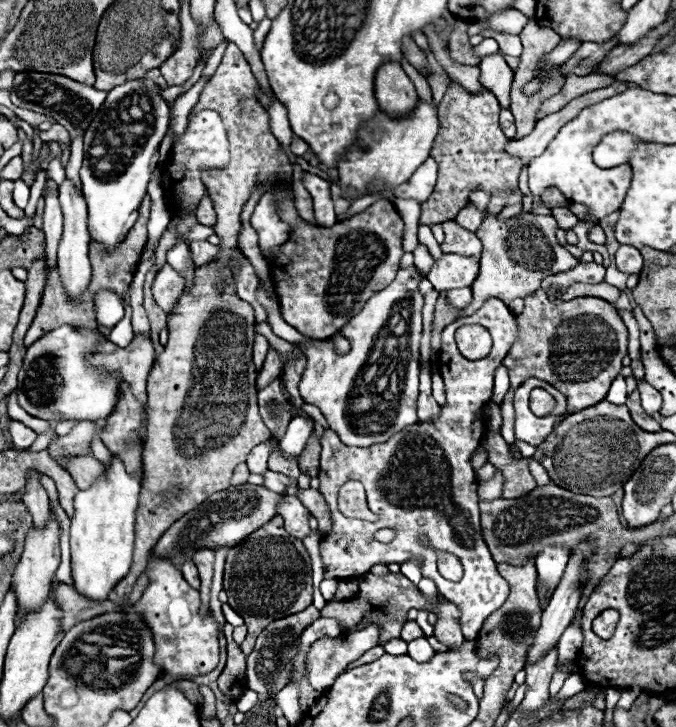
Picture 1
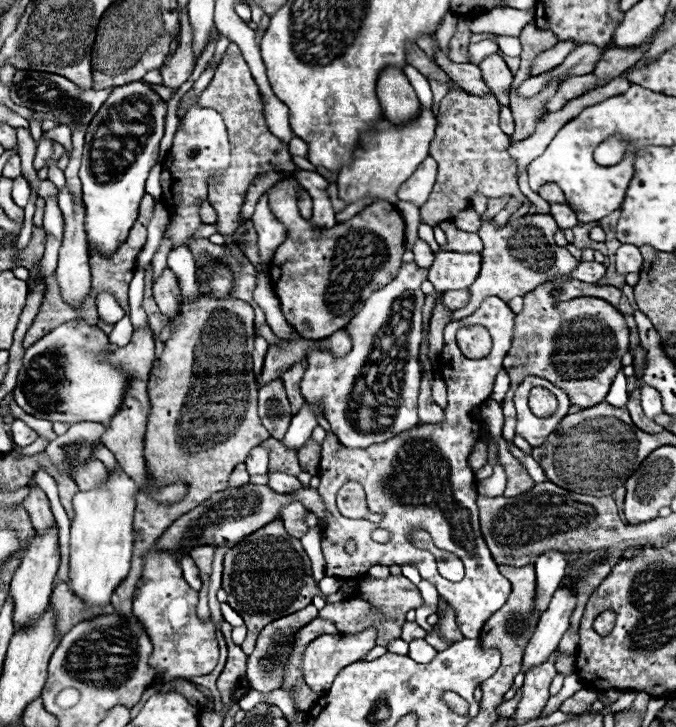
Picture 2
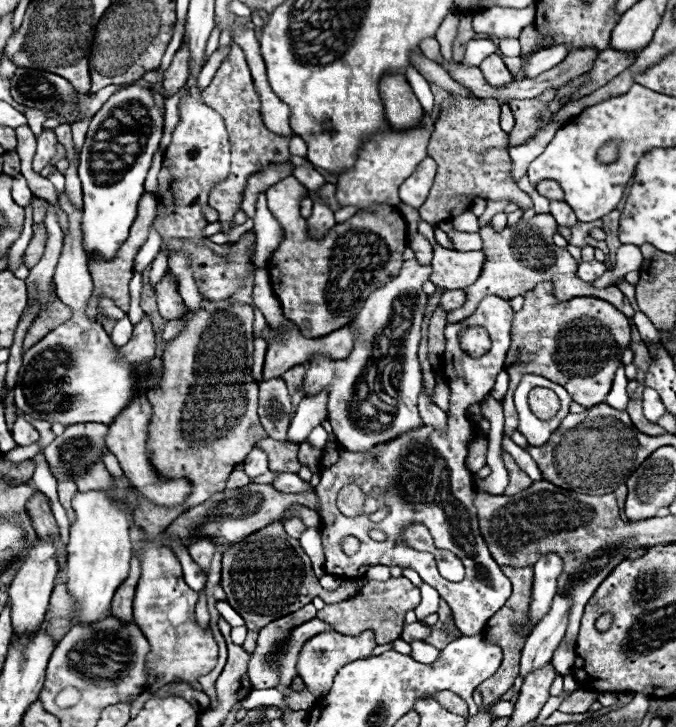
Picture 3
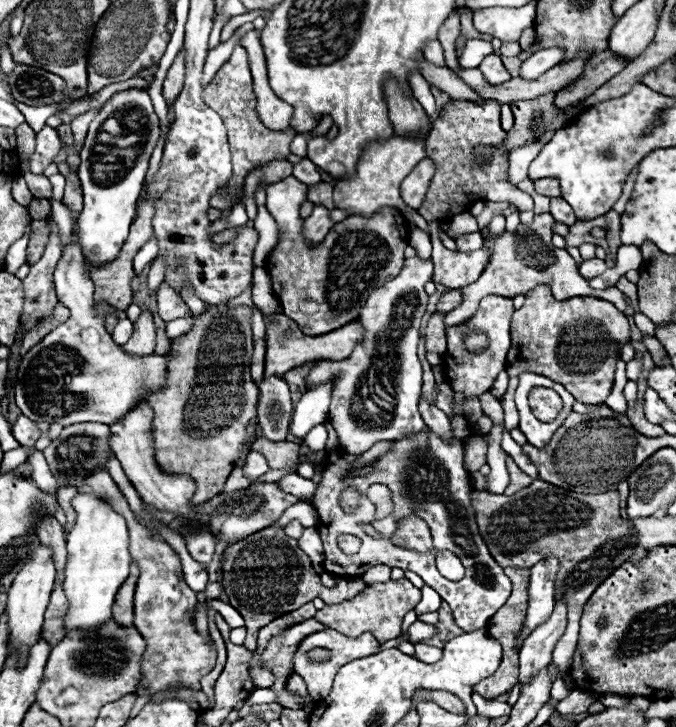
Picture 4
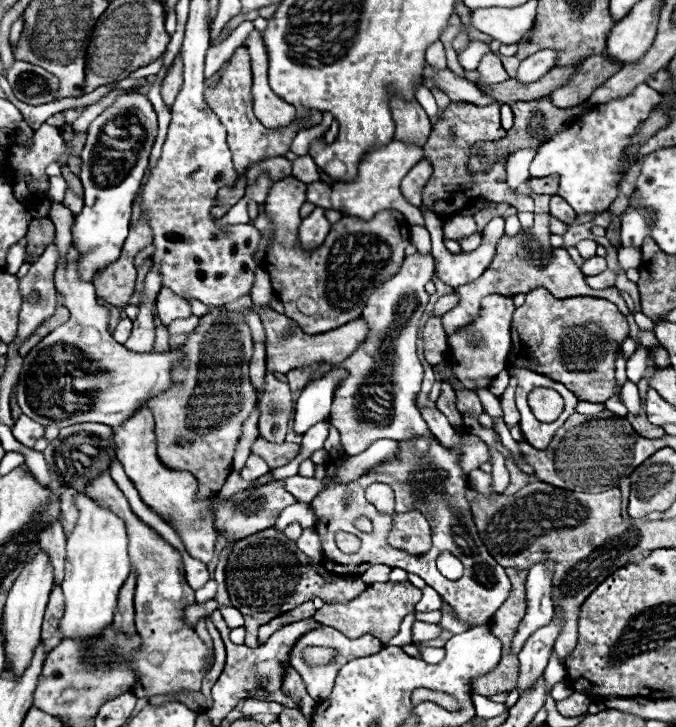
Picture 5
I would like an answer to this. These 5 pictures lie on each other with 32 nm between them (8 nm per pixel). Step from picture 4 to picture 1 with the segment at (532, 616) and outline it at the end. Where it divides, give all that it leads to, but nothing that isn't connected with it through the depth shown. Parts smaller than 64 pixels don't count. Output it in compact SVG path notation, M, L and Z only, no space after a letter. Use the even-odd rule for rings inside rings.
M546 546L538 552L538 556L536 556L538 576L546 582L550 592L558 586L568 558L570 558L570 552L564 546Z

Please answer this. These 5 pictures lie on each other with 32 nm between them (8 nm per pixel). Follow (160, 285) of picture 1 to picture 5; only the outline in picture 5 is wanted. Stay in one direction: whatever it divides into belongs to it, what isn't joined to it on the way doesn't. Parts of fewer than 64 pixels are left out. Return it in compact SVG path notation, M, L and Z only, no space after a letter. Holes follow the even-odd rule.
M166 286L160 288L160 292L158 292L158 304L156 306L158 306L158 316L160 316L160 320L164 324L170 324L176 318L188 318L188 316L192 316L190 304L182 296L178 296L172 290L168 290Z

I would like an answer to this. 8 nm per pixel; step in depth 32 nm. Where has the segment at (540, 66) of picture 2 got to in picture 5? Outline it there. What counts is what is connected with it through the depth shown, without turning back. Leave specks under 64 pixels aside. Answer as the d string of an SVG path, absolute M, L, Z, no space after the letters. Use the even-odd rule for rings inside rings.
M540 50L540 52L536 52L530 58L520 62L516 78L520 82L534 82L542 74L546 74L550 68L554 68L556 60L558 60L558 52L556 50Z

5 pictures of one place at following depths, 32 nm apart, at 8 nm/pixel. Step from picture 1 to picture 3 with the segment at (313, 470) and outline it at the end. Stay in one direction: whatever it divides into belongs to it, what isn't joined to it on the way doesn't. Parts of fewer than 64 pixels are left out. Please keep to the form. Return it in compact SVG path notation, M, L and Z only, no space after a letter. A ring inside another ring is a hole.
M304 442L298 450L298 460L302 466L308 466L312 470L312 474L316 474L320 470L320 454L322 454L320 448L314 448L312 444Z

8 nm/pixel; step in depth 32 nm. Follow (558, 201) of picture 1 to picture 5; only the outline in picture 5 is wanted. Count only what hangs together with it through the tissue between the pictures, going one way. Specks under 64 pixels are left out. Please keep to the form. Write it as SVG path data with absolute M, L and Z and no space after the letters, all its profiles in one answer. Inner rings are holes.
M546 176L546 178L530 178L528 180L532 190L536 194L548 194L548 196L556 196L558 192L558 180L556 176Z

